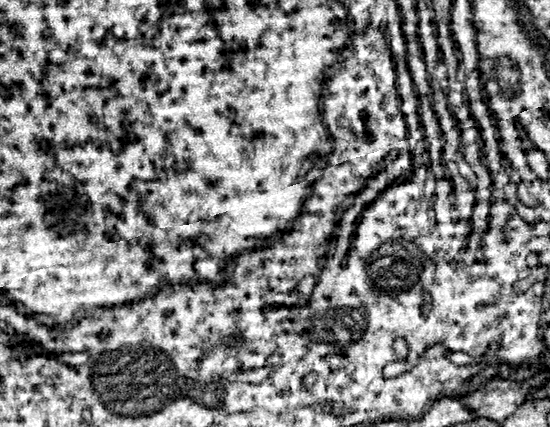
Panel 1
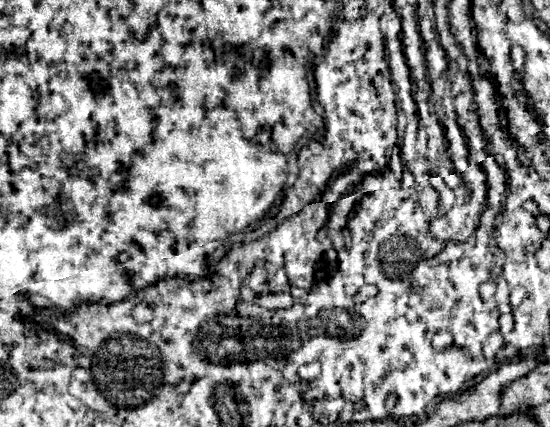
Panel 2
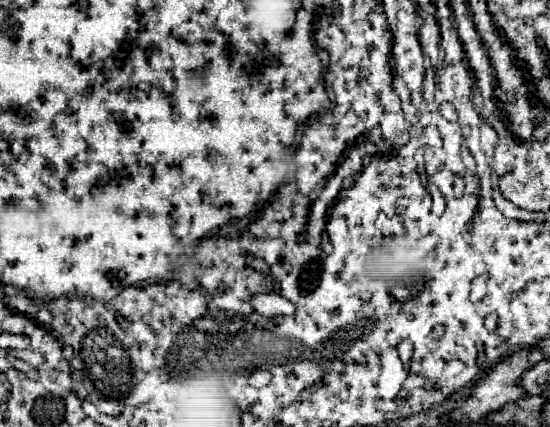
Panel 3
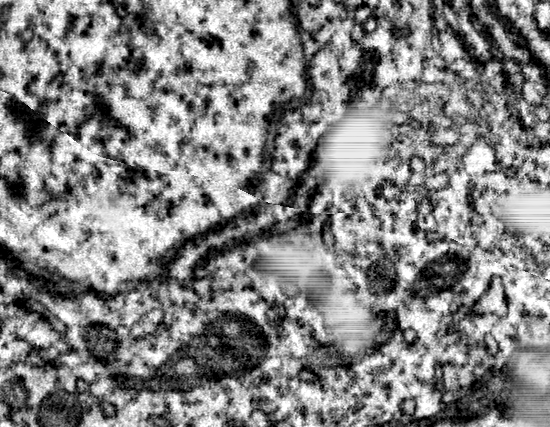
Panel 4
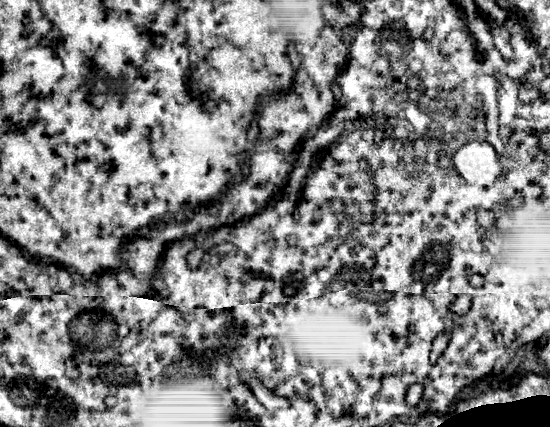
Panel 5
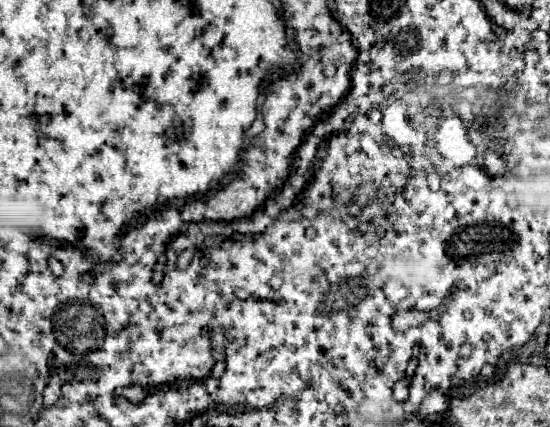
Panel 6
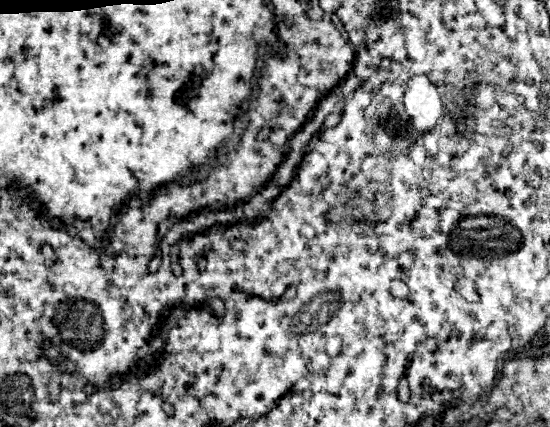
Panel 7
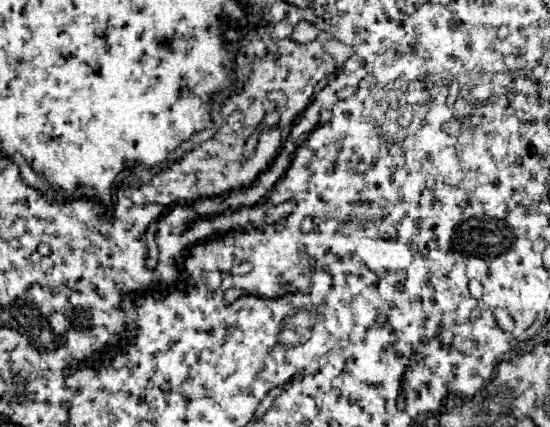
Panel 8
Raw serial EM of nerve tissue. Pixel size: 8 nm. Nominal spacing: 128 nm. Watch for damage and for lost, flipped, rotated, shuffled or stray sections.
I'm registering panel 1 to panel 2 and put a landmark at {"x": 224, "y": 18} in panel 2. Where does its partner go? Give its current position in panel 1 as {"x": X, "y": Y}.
{"x": 228, "y": 15}

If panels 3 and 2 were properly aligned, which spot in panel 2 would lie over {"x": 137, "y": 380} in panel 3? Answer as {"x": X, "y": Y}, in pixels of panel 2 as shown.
{"x": 150, "y": 375}

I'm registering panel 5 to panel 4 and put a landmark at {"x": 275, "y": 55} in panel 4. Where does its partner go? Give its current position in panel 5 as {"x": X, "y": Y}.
{"x": 271, "y": 60}

